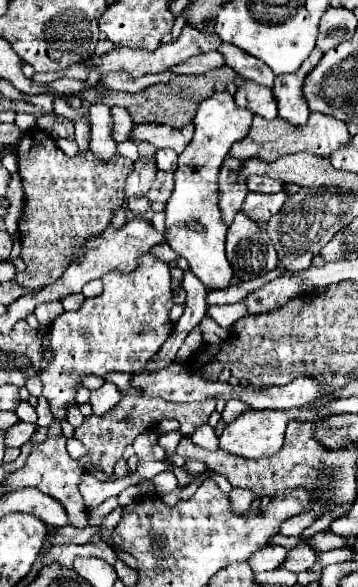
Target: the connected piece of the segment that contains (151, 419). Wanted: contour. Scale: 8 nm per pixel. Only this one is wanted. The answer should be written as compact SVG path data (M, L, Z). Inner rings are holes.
M124 397L116 407L112 407L108 413L96 417L90 415L84 419L84 423L74 429L74 439L78 439L86 449L88 455L80 459L78 463L88 469L100 469L106 475L114 473L114 463L122 457L124 447L132 445L132 441L148 431L148 427L154 427L162 419L176 419L182 427L182 435L190 437L198 425L204 425L214 411L214 401L202 401L202 403L168 403L162 399L138 399L138 397Z

